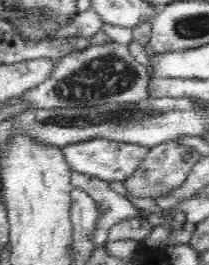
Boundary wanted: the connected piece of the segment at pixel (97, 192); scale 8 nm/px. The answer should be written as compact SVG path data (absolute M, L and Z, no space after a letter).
M71 172L72 189L81 189L89 194L103 212L98 214L93 243L104 246L108 240L109 229L117 222L128 218L143 217L147 219L149 212L138 210L126 197L113 192L110 183L86 176L79 172Z

